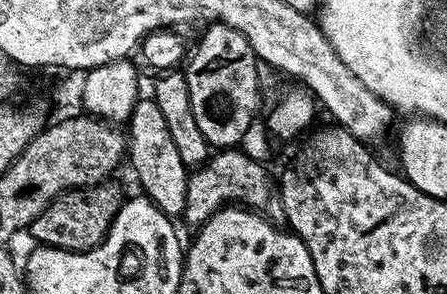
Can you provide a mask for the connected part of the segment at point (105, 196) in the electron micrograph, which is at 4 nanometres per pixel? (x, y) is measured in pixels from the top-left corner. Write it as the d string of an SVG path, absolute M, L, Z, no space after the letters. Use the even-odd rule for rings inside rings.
M113 180L97 182L94 186L82 186L80 190L66 190L50 206L43 208L41 215L27 230L38 238L38 243L55 246L58 250L92 250L104 240L122 201L123 193Z

